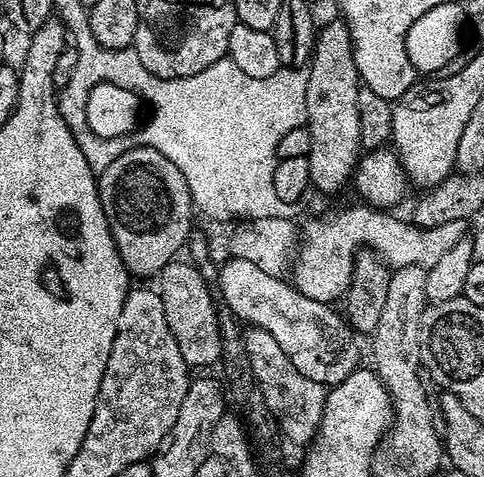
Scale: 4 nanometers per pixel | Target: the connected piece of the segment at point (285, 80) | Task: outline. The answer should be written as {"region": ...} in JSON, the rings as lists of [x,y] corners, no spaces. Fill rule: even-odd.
{"region":[[[81,24],[81,43],[75,46],[79,54],[79,63],[76,64],[75,70],[71,70],[71,82],[67,82],[67,86],[60,89],[59,103],[61,113],[67,122],[67,126],[71,130],[71,134],[75,138],[75,142],[79,142],[79,150],[83,150],[83,158],[87,158],[87,162],[93,168],[94,173],[100,172],[107,166],[111,166],[111,162],[115,162],[115,158],[119,158],[119,154],[123,154],[132,148],[154,148],[159,150],[159,154],[163,154],[163,158],[171,158],[171,162],[175,162],[175,166],[179,166],[179,170],[183,174],[183,178],[187,178],[187,186],[193,195],[193,206],[198,213],[201,212],[209,220],[229,220],[243,221],[254,220],[255,218],[287,218],[293,220],[296,212],[299,210],[297,204],[288,204],[283,202],[283,198],[279,198],[279,194],[275,194],[275,166],[277,165],[277,147],[279,146],[279,138],[283,138],[283,134],[287,134],[287,130],[295,130],[296,128],[306,127],[307,124],[307,78],[308,71],[304,67],[286,68],[281,67],[278,72],[271,74],[271,78],[247,78],[247,74],[243,74],[243,70],[239,70],[239,66],[235,66],[235,62],[231,59],[220,60],[211,66],[207,66],[207,70],[203,70],[194,76],[187,78],[175,78],[174,80],[164,80],[155,74],[151,74],[151,70],[147,70],[147,66],[143,66],[143,62],[139,62],[139,54],[132,48],[120,48],[119,50],[107,50],[103,46],[99,46],[99,42],[95,42],[95,34],[91,34],[91,28],[85,28],[85,24]],[[100,83],[114,83],[115,86],[127,87],[133,89],[134,92],[140,94],[153,107],[153,117],[149,121],[142,123],[140,127],[132,131],[128,136],[115,138],[101,138],[92,133],[91,127],[87,124],[87,98],[91,95],[91,90]]]}

